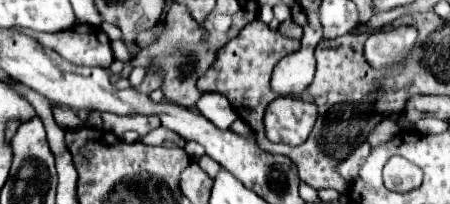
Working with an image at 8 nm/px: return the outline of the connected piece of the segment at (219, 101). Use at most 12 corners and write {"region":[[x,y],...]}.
{"region":[[202,94],[196,110],[218,128],[238,118],[222,94]]}

